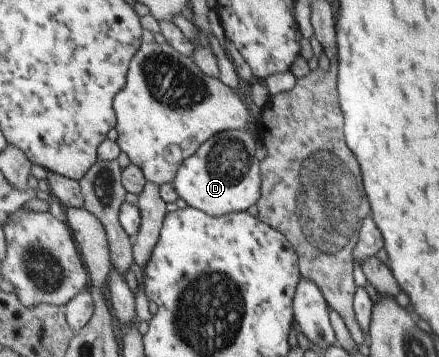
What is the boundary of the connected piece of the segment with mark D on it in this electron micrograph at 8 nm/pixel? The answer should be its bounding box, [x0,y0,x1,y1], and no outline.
[172,128,260,217]

